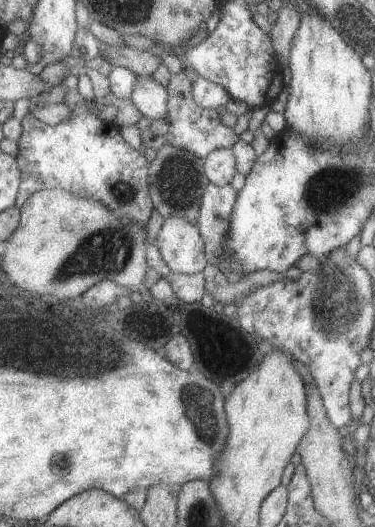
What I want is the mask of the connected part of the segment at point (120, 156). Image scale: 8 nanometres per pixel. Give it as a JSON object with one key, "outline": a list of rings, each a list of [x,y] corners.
{"outline":[[[72,70],[62,81],[66,93],[62,103],[66,102],[75,115],[67,122],[50,125],[40,121],[28,113],[23,117],[23,132],[18,141],[17,160],[22,172],[21,188],[17,197],[17,205],[21,207],[36,192],[49,189],[62,188],[76,195],[82,195],[85,198],[94,198],[103,202],[108,209],[112,209],[122,220],[135,220],[140,224],[146,224],[152,217],[155,205],[153,204],[153,195],[151,192],[150,164],[146,159],[144,150],[134,149],[130,141],[122,140],[122,126],[119,126],[111,120],[109,123],[102,121],[100,117],[92,115],[88,111],[88,100],[84,99],[78,91],[78,72]]]}

